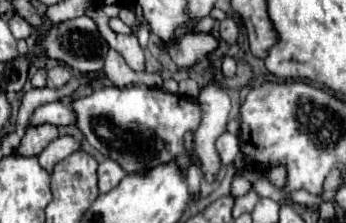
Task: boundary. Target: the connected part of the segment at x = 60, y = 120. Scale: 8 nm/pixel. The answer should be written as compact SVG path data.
M64 103L42 105L42 107L34 109L34 113L30 117L30 127L44 125L44 123L50 123L50 125L56 125L56 127L72 125L74 123L74 111L70 107L66 107Z

